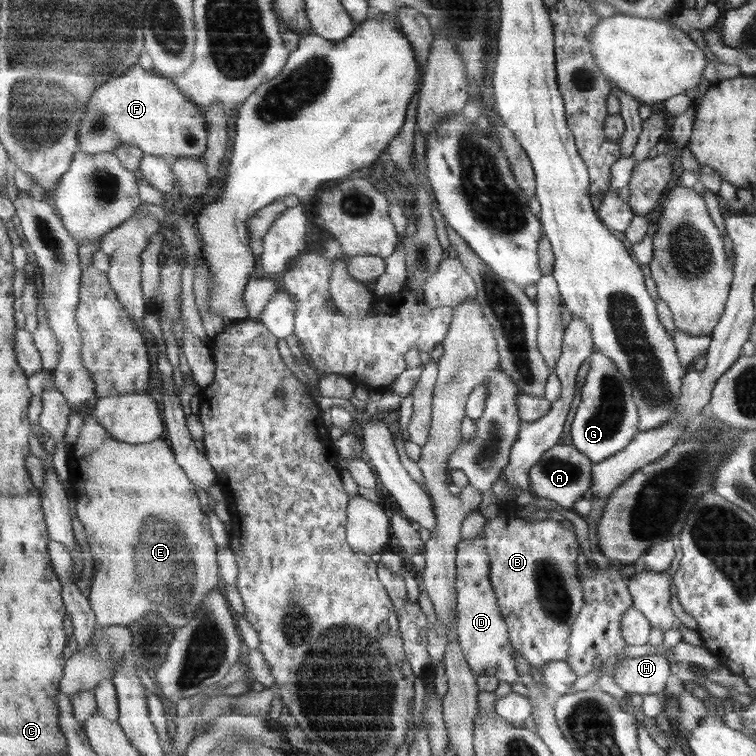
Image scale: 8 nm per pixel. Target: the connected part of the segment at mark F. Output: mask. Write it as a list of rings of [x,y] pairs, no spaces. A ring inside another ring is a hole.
[[[136,64],[123,76],[112,78],[96,90],[88,103],[88,111],[81,121],[78,135],[81,151],[87,154],[114,152],[120,144],[130,144],[138,146],[147,154],[172,161],[181,157],[204,156],[208,150],[209,131],[205,112],[181,92],[173,79],[163,77],[154,70],[145,70]]]

